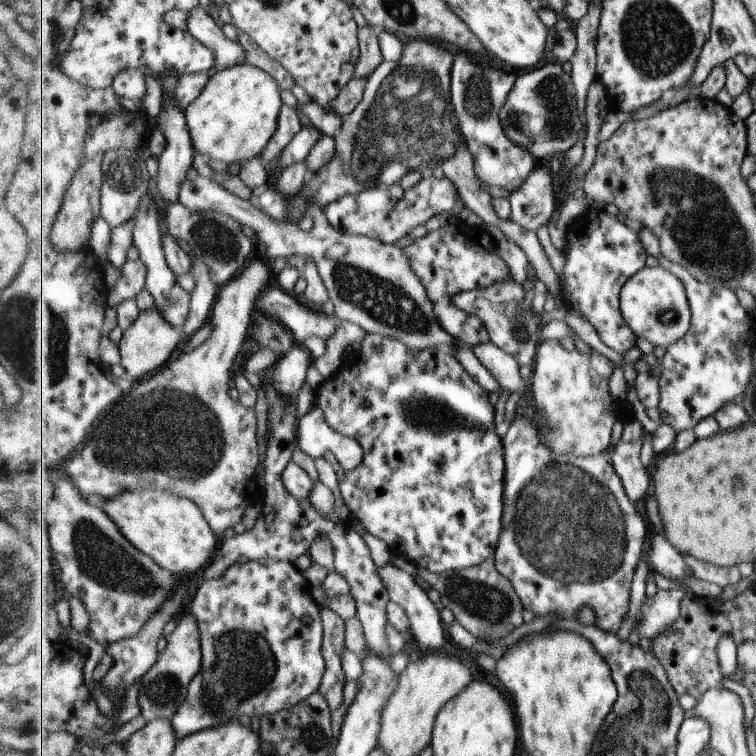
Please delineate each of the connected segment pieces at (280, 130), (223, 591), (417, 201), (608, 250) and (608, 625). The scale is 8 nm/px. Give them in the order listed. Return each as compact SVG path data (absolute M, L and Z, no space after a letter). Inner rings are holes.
M283 104L279 114L277 132L261 154L265 165L268 166L269 162L273 162L273 158L277 158L301 130L303 130L303 122L297 109Z
M271 558L242 560L233 564L221 578L202 582L190 609L199 620L202 633L202 669L191 681L187 698L173 718L178 739L207 728L219 728L243 714L255 716L261 712L261 716L267 716L293 708L320 690L327 663L322 649L324 624L321 606L314 599L313 590L306 574L295 563ZM303 616L308 616L311 622L303 623Z
M443 175L442 178L420 178L413 188L404 189L400 182L392 185L378 184L371 188L344 196L341 200L325 207L327 218L335 228L347 232L361 234L382 240L385 243L397 244L405 238L413 228L425 224L435 214L450 212L457 201L462 201L461 194L451 178Z
M598 205L585 210L583 220L583 227L577 233L562 238L568 246L561 300L566 308L577 310L588 319L606 346L623 354L637 346L638 336L623 316L621 294L627 280L645 268L648 252L640 233L629 228L621 215L609 215Z
M515 416L510 429L503 437L503 444L506 445L506 454L503 455L503 460L505 460L505 490L503 490L503 518L501 518L503 530L501 530L501 536L499 536L498 550L495 556L499 572L514 584L523 606L535 615L547 616L547 613L549 613L551 616L558 616L561 619L573 619L583 606L587 606L595 613L593 624L603 628L605 632L619 632L625 618L629 616L631 584L633 584L639 560L645 558L643 548L645 548L645 540L649 540L649 537L647 536L648 522L643 520L639 510L633 506L630 496L627 496L626 486L623 484L622 477L615 470L612 460L607 458L606 453L587 458L555 454L549 446L543 444L538 425L531 424L531 420L527 416Z

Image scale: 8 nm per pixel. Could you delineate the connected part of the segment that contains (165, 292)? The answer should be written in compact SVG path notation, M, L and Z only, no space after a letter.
M149 191L149 194L143 196L140 208L141 210L137 214L134 225L133 246L138 251L139 258L145 262L148 268L146 290L152 296L154 306L165 316L165 320L177 328L183 328L187 324L187 318L189 318L190 304L192 303L191 293L183 290L177 284L175 271L167 264L165 251L163 250L159 214L157 214L157 206L153 202L151 191Z

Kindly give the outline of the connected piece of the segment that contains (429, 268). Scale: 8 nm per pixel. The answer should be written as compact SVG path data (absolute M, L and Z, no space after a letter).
M452 218L445 226L427 232L422 238L403 248L403 252L407 253L411 268L414 268L426 285L427 296L430 296L435 316L439 317L443 328L446 328L455 340L468 347L478 347L479 344L491 341L490 332L483 320L455 304L455 296L462 295L469 289L487 288L489 284L503 282L511 272L486 225L472 227L461 219Z

